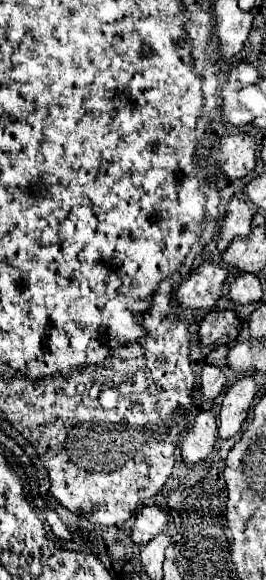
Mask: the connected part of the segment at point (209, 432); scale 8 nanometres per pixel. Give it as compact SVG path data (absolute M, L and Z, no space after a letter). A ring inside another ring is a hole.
M201 412L195 422L191 432L185 436L183 444L181 444L181 456L183 460L197 464L203 458L207 458L213 450L215 444L215 436L217 436L217 420L215 414L209 412Z

